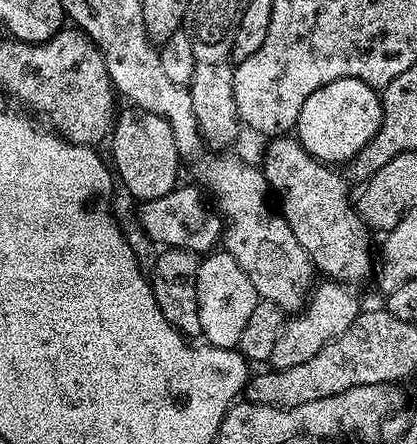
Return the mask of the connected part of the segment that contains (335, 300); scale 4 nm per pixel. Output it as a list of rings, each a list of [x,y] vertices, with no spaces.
[[[323,279],[311,291],[306,307],[301,312],[291,315],[286,325],[282,327],[280,338],[276,338],[276,346],[272,346],[272,354],[268,361],[269,367],[277,370],[300,366],[300,362],[308,362],[312,354],[320,354],[320,350],[329,340],[344,334],[344,330],[352,326],[352,322],[358,317],[360,311],[357,298],[350,292],[353,291],[337,280]]]

